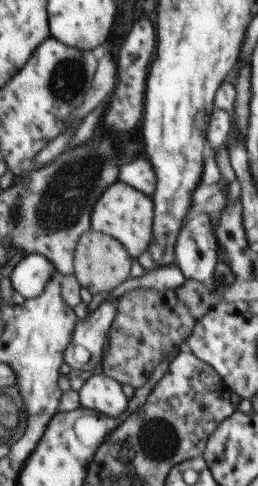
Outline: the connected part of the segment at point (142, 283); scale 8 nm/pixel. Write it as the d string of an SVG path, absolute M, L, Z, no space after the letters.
M166 265L148 271L141 277L131 277L125 280L117 289L117 292L112 292L110 295L93 295L93 299L89 302L89 312L95 311L100 302L106 299L114 299L117 295L119 298L130 293L132 289L156 289L160 292L169 291L178 288L186 278L178 265Z

